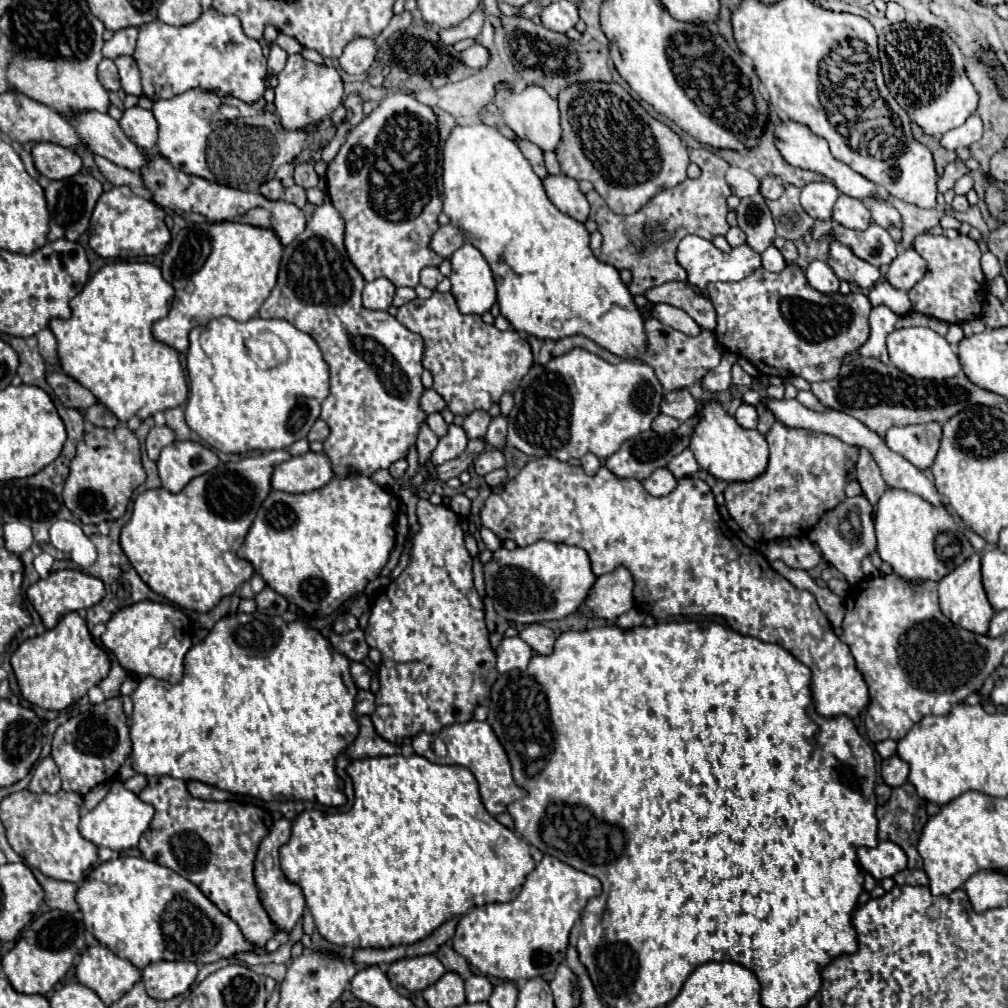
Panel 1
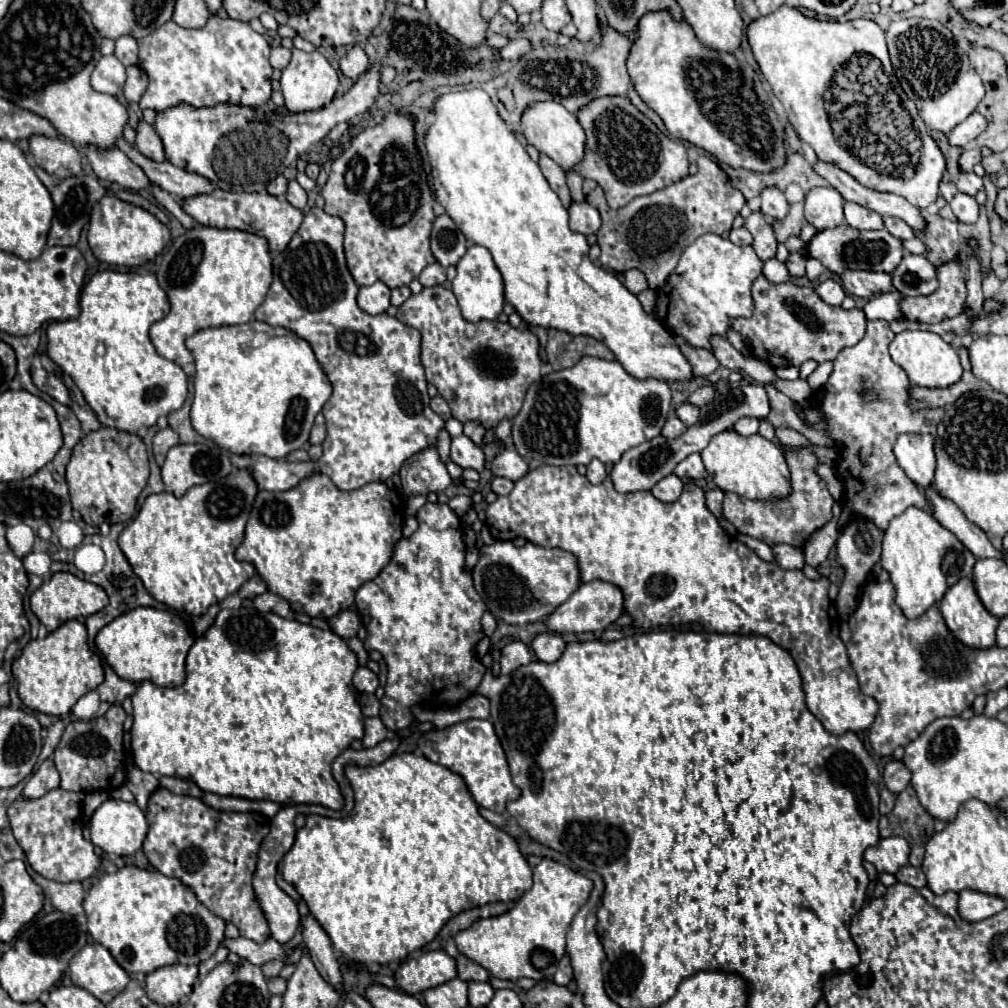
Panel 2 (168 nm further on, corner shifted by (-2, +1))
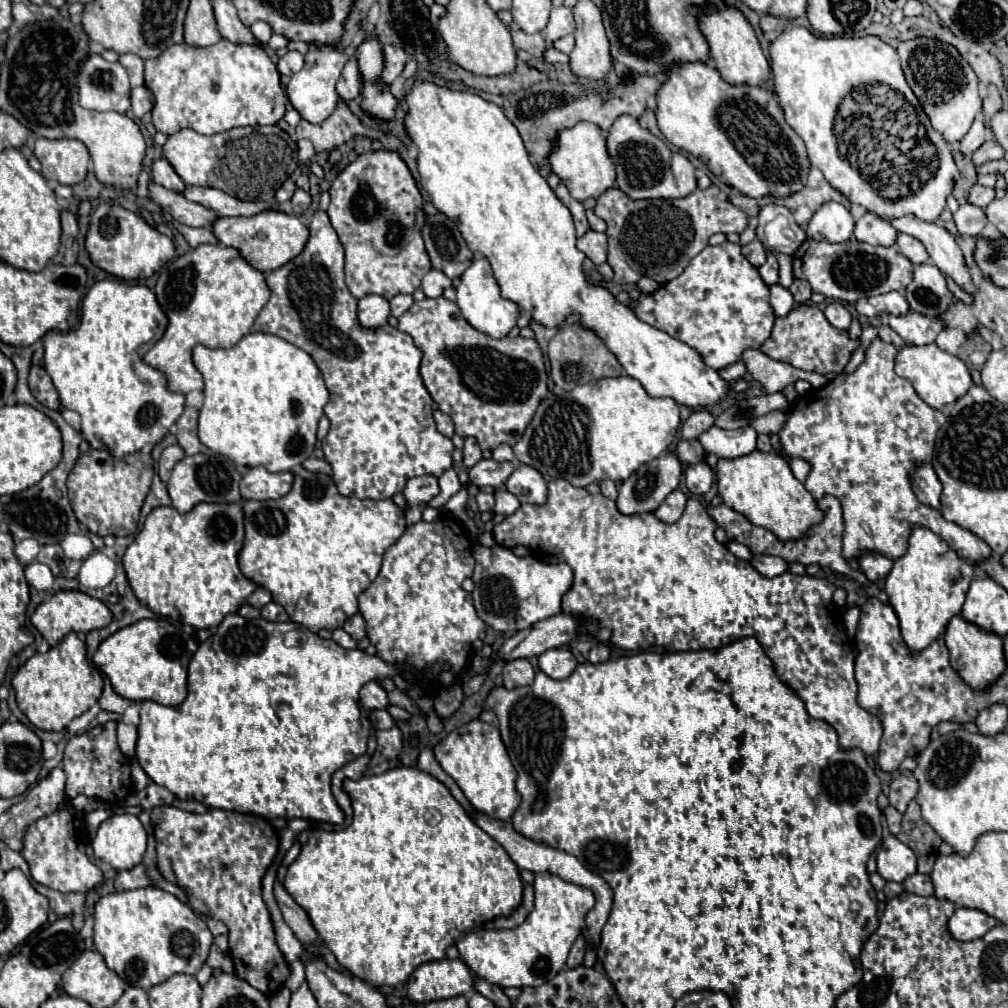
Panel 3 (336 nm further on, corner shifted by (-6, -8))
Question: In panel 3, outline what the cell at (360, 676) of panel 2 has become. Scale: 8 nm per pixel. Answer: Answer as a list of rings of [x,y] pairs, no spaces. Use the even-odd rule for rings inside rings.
[[[368,682],[366,686],[362,686],[360,690],[360,704],[366,710],[374,710],[374,708],[386,708],[388,700],[386,700],[386,692],[378,682]]]

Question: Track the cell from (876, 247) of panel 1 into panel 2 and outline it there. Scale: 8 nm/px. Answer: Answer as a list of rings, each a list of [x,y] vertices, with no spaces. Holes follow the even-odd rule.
[[[842,223],[834,229],[818,231],[816,237],[808,243],[808,255],[822,261],[832,273],[842,275],[844,269],[864,269],[864,271],[886,271],[892,273],[902,261],[902,241],[890,235],[886,229],[878,231],[858,231]]]

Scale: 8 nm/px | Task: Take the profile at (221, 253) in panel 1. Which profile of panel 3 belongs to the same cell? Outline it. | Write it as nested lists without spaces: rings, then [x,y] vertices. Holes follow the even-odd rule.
[[[202,244],[202,246],[186,252],[178,260],[172,260],[168,266],[164,266],[160,270],[154,292],[156,292],[162,312],[168,318],[168,328],[166,328],[164,336],[152,346],[152,350],[148,350],[144,354],[142,360],[146,364],[150,364],[152,368],[160,370],[166,376],[166,388],[170,392],[178,392],[178,394],[188,394],[192,390],[204,388],[202,376],[194,368],[194,362],[192,362],[192,348],[196,346],[196,342],[206,348],[234,346],[242,336],[246,336],[252,330],[254,318],[258,316],[258,312],[270,298],[270,290],[266,286],[264,274],[258,272],[256,268],[252,268],[234,248],[228,248],[222,244],[216,244],[216,246]]]

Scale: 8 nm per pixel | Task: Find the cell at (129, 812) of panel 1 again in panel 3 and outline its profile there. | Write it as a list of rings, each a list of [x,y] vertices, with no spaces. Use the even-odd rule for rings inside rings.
[[[114,814],[100,824],[92,838],[94,856],[116,870],[130,870],[146,852],[146,830],[134,814]]]

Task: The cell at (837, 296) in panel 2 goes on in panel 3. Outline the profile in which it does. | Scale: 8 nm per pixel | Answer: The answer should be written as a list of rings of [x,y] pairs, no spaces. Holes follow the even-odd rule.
[[[840,302],[828,304],[828,308],[824,310],[824,316],[826,316],[826,320],[828,320],[834,328],[838,328],[838,330],[848,330],[848,328],[850,328],[852,316],[850,316],[850,312],[844,308],[844,304],[840,304]]]

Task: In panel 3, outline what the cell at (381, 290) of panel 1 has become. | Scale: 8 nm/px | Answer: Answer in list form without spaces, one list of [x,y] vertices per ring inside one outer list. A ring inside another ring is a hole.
[[[376,294],[358,300],[358,320],[364,328],[378,328],[388,322],[390,306],[388,300]]]

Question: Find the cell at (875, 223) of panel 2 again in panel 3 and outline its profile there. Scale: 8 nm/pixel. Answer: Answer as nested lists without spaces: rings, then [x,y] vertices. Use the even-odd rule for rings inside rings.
[[[866,212],[854,228],[854,236],[858,242],[866,242],[872,246],[892,246],[896,242],[898,232],[888,220],[882,220],[870,212]]]

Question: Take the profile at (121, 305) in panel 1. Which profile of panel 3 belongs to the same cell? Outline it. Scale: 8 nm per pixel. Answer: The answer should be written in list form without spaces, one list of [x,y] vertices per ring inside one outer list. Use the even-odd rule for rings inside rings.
[[[116,280],[96,282],[82,300],[82,318],[78,328],[70,332],[54,332],[50,330],[44,342],[44,370],[50,374],[64,408],[74,410],[82,416],[80,432],[88,440],[92,448],[102,448],[114,454],[116,458],[124,458],[144,448],[144,444],[160,442],[170,426],[180,418],[184,410],[184,396],[174,394],[166,388],[166,378],[156,368],[148,366],[142,356],[158,338],[162,338],[168,326],[168,318],[160,310],[156,296],[142,284],[128,286]]]

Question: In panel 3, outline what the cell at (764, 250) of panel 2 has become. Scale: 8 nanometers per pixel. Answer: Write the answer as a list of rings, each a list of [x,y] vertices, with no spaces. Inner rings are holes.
[[[768,254],[766,264],[760,266],[758,272],[760,272],[762,280],[764,280],[768,286],[778,284],[778,260],[776,260],[776,256],[774,256],[774,254]]]

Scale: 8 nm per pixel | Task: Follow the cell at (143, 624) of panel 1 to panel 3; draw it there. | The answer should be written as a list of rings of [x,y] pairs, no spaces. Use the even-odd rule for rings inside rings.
[[[140,620],[102,642],[92,662],[108,676],[112,688],[122,698],[144,702],[154,700],[164,706],[178,706],[186,698],[186,670],[198,644],[186,632],[158,620]]]

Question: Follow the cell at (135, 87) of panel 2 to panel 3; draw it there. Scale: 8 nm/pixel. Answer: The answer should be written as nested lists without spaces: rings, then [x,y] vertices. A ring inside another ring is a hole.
[[[146,86],[132,88],[132,110],[136,118],[142,118],[144,114],[148,114],[152,106],[154,106],[154,96]]]

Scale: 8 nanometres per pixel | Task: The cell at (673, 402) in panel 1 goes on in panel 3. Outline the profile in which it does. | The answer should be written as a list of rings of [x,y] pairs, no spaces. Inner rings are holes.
[[[712,426],[698,440],[708,454],[716,454],[718,458],[738,458],[756,450],[756,430],[746,426],[738,430],[722,430]]]

